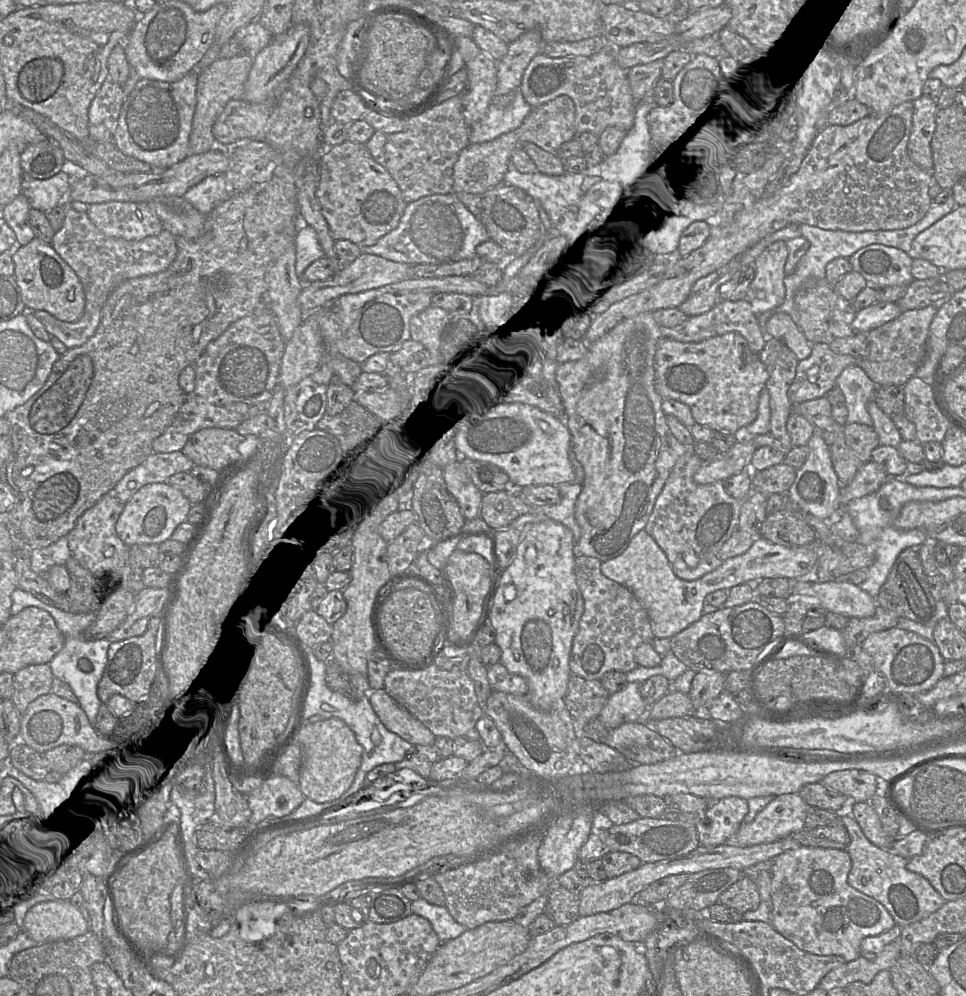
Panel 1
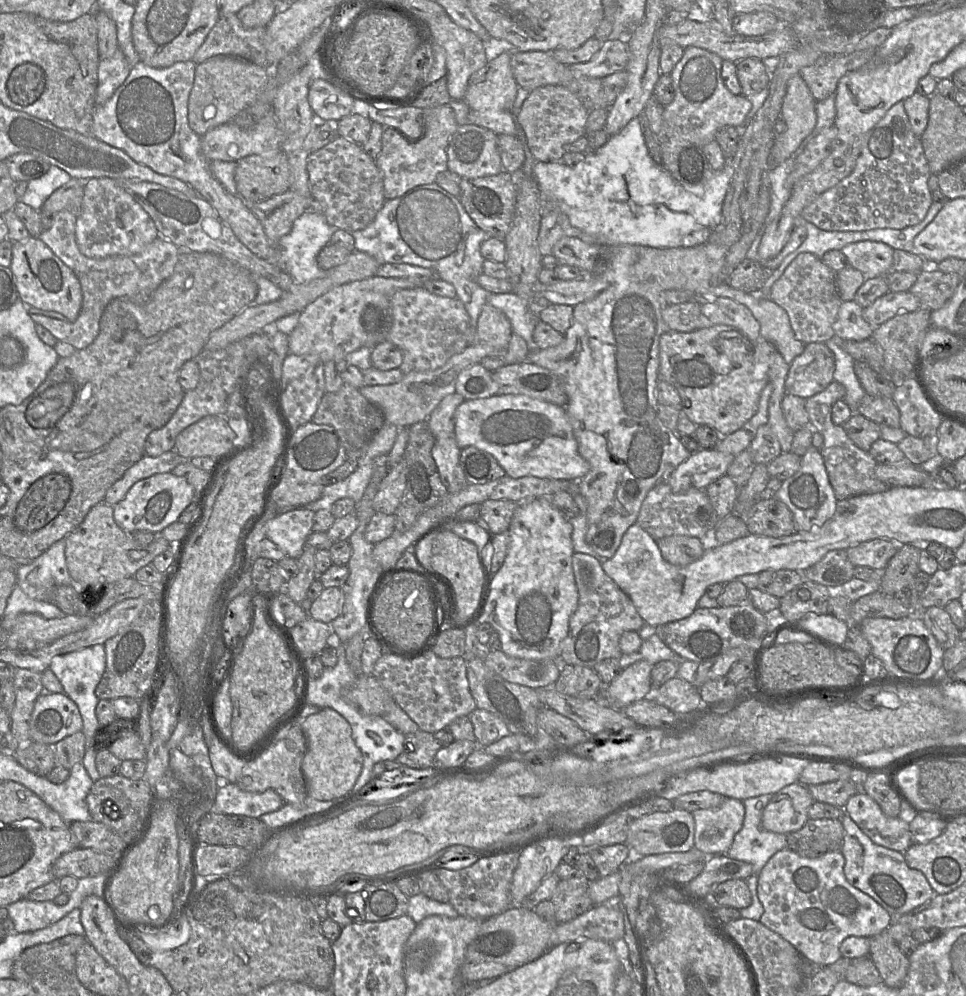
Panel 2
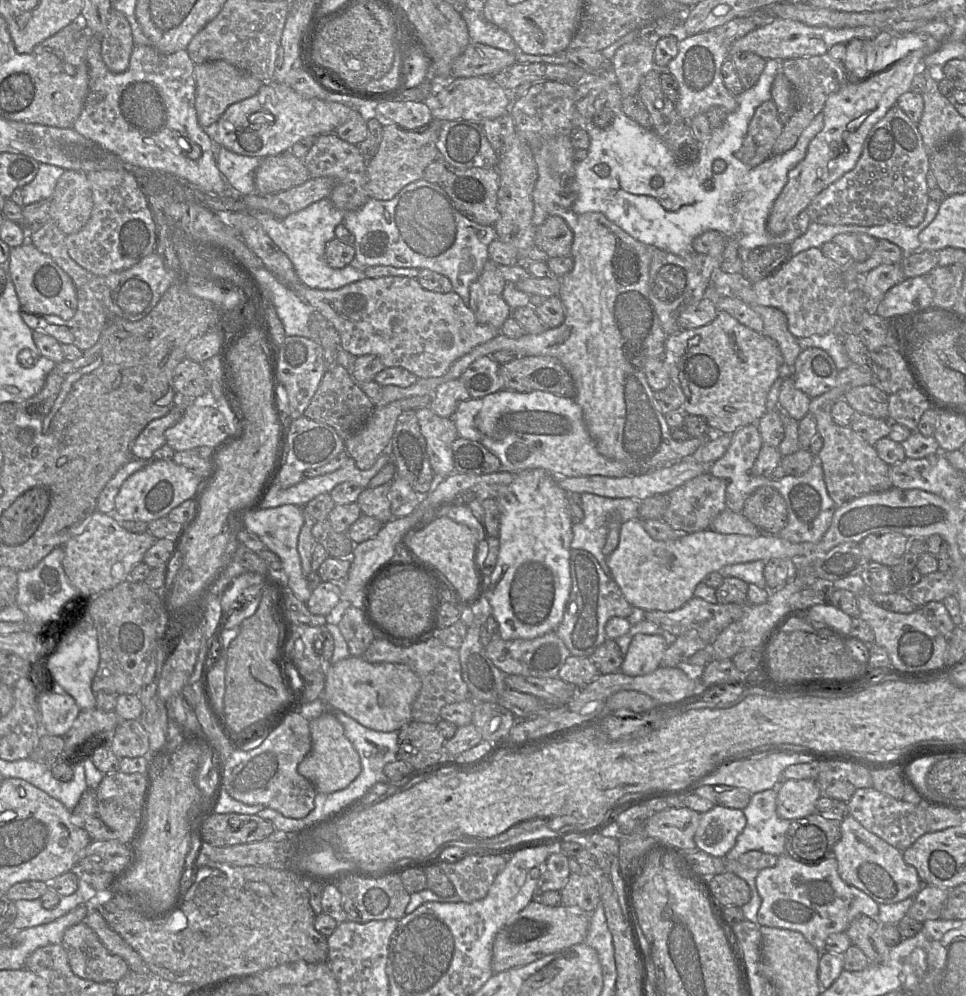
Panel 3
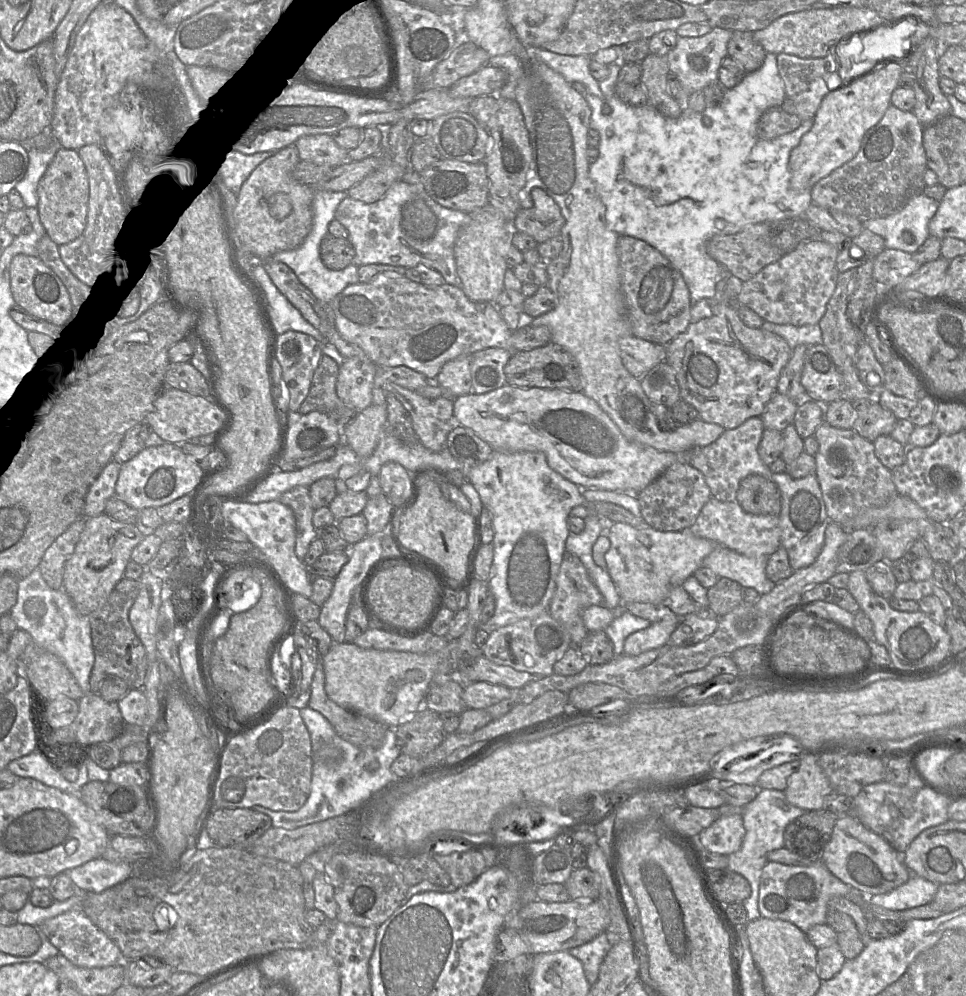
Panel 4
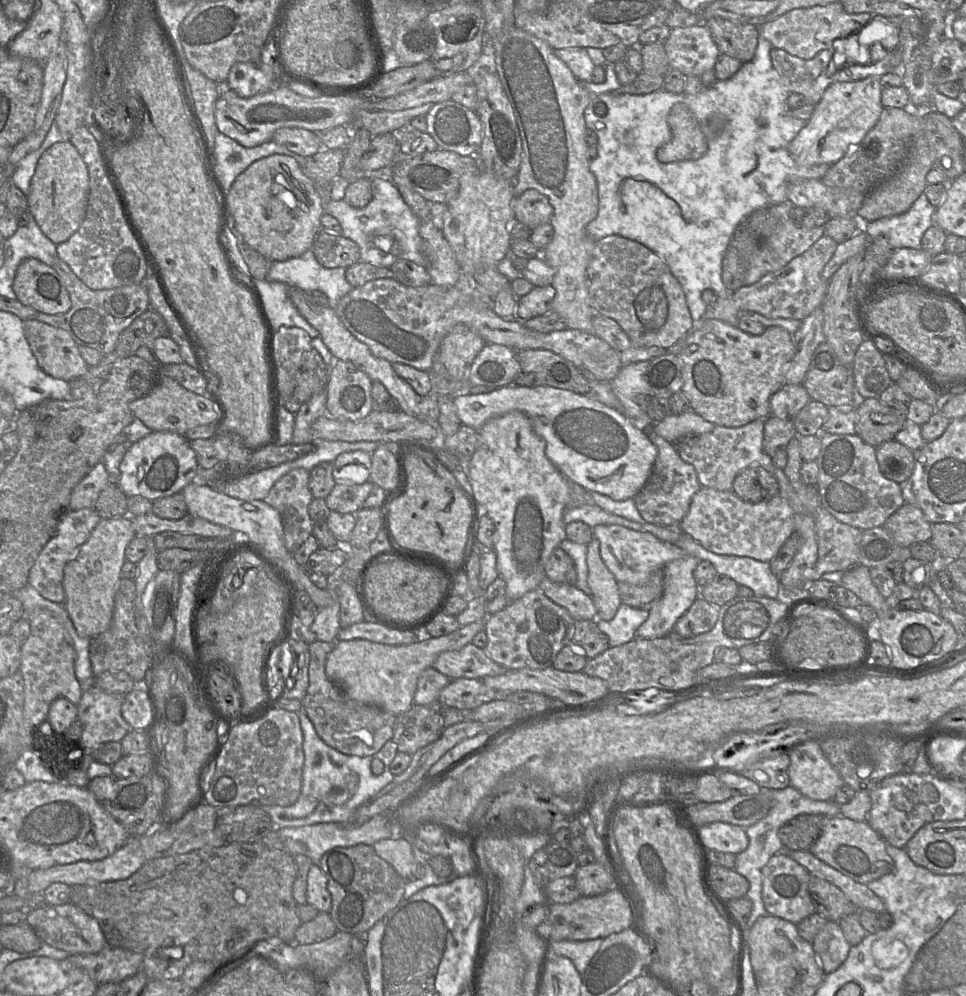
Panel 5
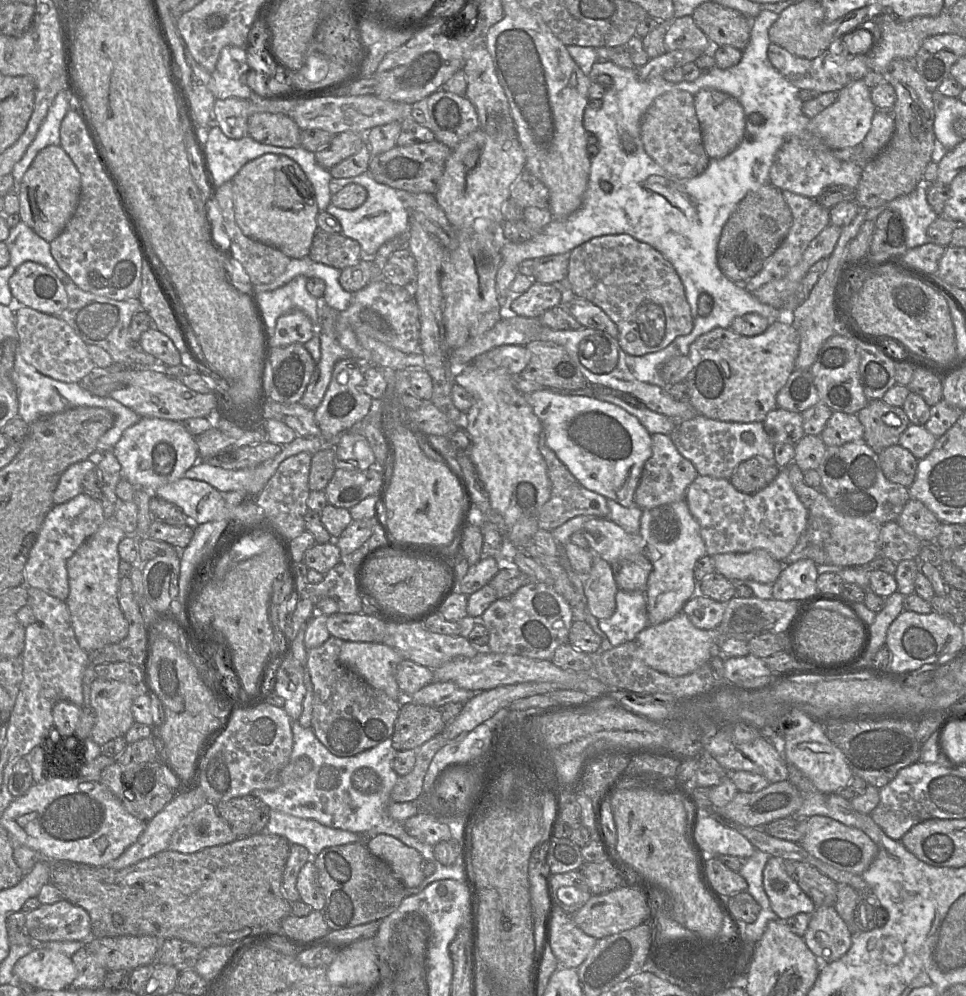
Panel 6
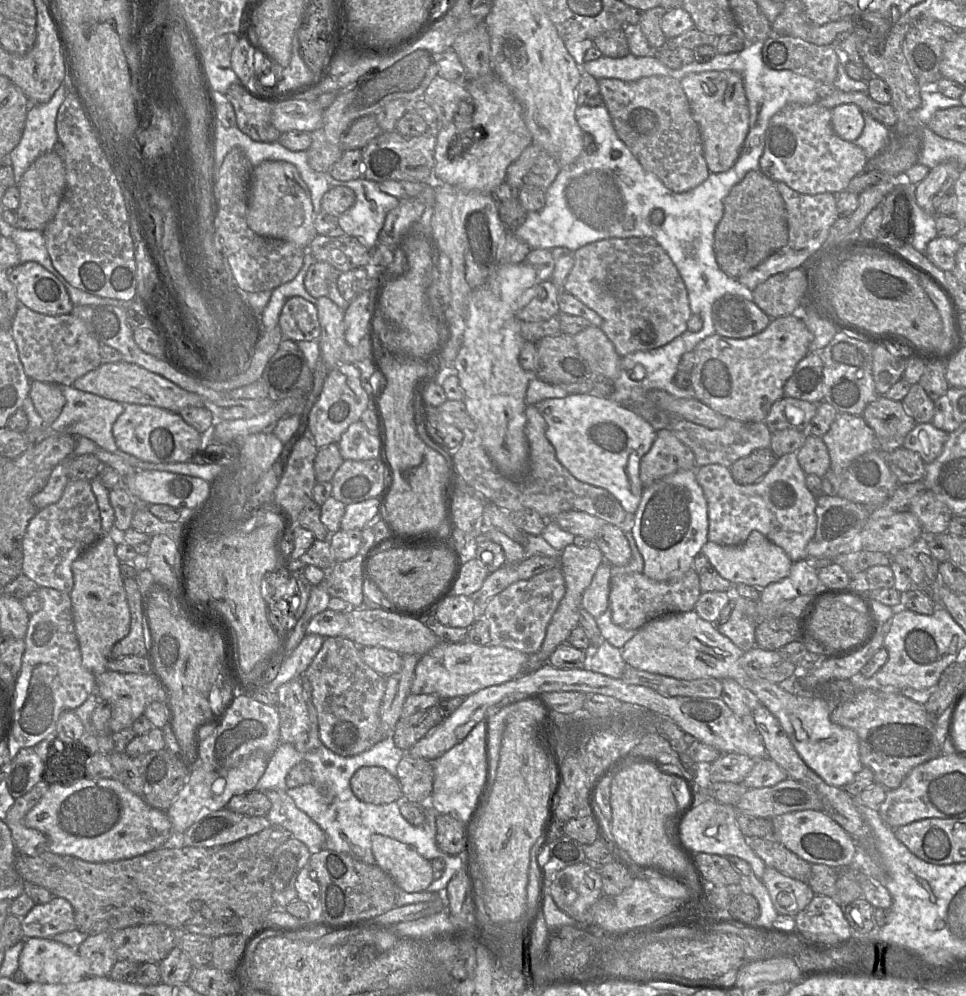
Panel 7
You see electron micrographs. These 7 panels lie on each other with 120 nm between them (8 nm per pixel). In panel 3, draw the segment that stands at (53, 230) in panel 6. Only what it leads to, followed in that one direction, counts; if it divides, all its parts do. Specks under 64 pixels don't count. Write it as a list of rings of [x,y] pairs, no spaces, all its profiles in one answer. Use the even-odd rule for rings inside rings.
[[[65,170],[57,181],[50,200],[49,216],[66,235],[81,230],[90,219],[93,209],[87,174]]]

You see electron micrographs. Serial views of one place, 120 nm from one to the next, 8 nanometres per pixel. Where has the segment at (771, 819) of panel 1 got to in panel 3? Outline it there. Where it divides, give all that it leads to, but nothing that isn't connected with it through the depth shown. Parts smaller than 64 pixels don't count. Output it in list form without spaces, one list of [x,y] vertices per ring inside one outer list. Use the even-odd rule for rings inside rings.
[[[789,779],[778,785],[776,811],[780,818],[791,821],[816,812],[821,791],[815,779]]]

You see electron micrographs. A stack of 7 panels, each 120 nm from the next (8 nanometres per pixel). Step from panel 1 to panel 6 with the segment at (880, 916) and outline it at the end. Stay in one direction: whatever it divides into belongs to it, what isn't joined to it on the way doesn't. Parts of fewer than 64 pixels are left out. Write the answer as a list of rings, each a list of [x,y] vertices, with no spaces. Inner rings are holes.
[[[770,857],[763,870],[763,886],[780,920],[798,913],[812,914],[816,905],[785,871],[783,859]]]

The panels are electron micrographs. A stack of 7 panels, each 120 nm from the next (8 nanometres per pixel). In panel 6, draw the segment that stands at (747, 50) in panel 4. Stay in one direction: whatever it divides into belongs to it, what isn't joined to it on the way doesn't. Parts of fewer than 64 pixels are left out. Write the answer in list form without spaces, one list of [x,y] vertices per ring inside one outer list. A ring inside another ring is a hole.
[[[708,1],[700,4],[691,17],[714,46],[728,45],[744,51],[749,43],[754,18],[748,18],[737,10]]]

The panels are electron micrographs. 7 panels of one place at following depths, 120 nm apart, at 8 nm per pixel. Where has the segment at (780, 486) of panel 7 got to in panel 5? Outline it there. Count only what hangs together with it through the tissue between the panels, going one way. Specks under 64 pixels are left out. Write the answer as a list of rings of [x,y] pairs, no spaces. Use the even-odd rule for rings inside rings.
[[[701,487],[691,500],[686,516],[679,524],[705,549],[719,555],[750,557],[769,563],[784,543],[795,532],[794,512],[780,495],[752,504],[739,498],[733,491]]]

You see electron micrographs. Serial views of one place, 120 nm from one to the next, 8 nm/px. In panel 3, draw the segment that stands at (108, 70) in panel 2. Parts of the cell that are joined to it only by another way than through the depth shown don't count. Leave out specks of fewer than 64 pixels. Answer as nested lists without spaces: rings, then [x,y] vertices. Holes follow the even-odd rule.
[[[112,9],[105,34],[102,36],[102,57],[108,69],[114,73],[124,72],[130,61],[134,42],[131,26],[126,17]]]

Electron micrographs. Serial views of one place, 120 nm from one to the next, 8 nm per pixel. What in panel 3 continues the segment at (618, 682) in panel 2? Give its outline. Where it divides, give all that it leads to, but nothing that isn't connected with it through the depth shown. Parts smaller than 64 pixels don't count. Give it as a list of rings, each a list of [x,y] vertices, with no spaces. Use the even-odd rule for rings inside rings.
[[[636,634],[623,657],[620,671],[628,676],[640,676],[653,672],[661,666],[661,660],[668,647],[664,636]]]

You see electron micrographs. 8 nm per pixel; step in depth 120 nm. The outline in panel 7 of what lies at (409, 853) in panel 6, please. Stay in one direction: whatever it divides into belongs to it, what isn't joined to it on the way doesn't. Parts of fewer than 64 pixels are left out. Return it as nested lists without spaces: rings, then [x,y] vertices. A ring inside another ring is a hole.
[[[380,834],[371,836],[371,846],[376,864],[404,891],[411,893],[426,891],[433,882],[431,861],[421,856],[414,847]]]

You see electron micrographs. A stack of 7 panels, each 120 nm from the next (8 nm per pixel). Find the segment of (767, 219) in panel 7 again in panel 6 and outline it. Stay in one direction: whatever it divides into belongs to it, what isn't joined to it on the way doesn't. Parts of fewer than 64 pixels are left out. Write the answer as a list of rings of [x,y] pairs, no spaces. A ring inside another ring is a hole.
[[[770,183],[748,192],[734,207],[723,226],[717,247],[721,272],[731,281],[744,284],[765,265],[793,223],[789,205],[780,189]]]

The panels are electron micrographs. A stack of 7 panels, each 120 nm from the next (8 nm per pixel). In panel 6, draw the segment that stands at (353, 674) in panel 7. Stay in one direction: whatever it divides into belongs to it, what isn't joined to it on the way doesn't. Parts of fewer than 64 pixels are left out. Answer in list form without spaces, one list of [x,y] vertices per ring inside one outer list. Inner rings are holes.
[[[330,636],[321,646],[307,650],[308,672],[314,687],[311,728],[317,739],[338,757],[355,756],[391,738],[403,702],[394,700],[383,691],[371,687],[340,662],[339,654],[344,642],[340,638]]]

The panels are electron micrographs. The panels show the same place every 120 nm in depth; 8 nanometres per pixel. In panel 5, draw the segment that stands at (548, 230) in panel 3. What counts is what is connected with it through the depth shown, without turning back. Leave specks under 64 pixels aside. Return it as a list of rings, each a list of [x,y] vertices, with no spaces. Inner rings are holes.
[[[528,189],[513,198],[512,208],[515,219],[526,225],[530,230],[549,223],[553,207],[546,196],[535,189]]]

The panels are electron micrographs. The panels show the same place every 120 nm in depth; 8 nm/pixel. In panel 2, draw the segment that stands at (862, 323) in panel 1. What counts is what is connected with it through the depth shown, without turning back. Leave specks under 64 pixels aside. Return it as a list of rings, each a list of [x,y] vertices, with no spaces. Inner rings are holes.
[[[910,291],[888,292],[869,307],[863,317],[873,327],[878,327],[894,316],[914,312],[922,307],[920,300]]]

